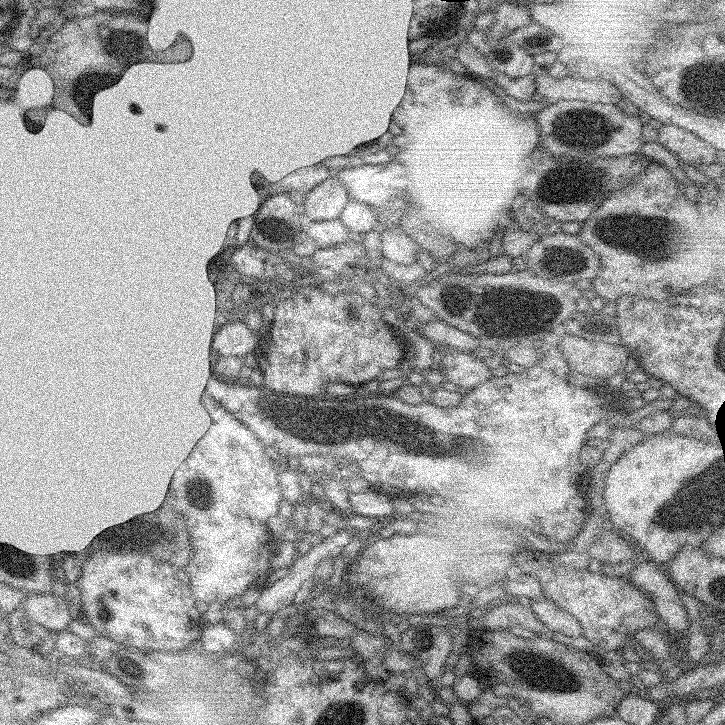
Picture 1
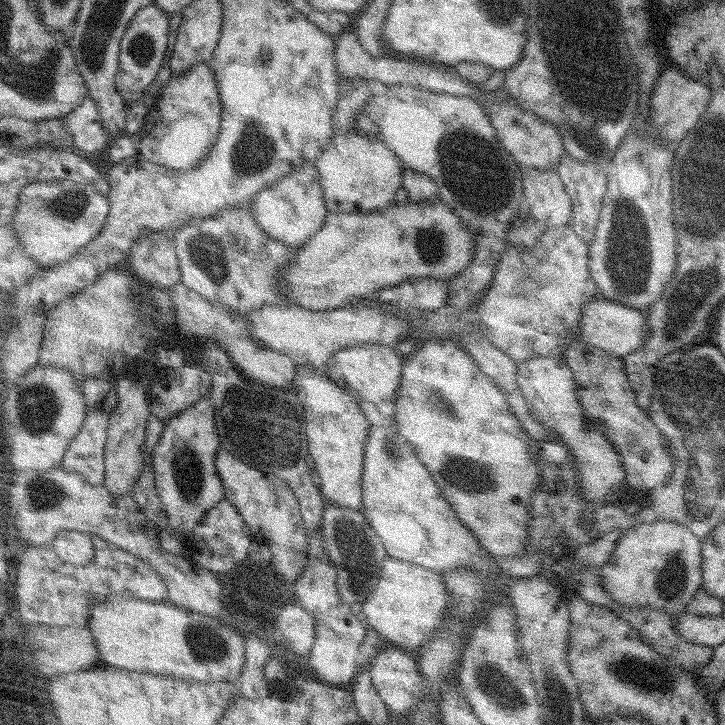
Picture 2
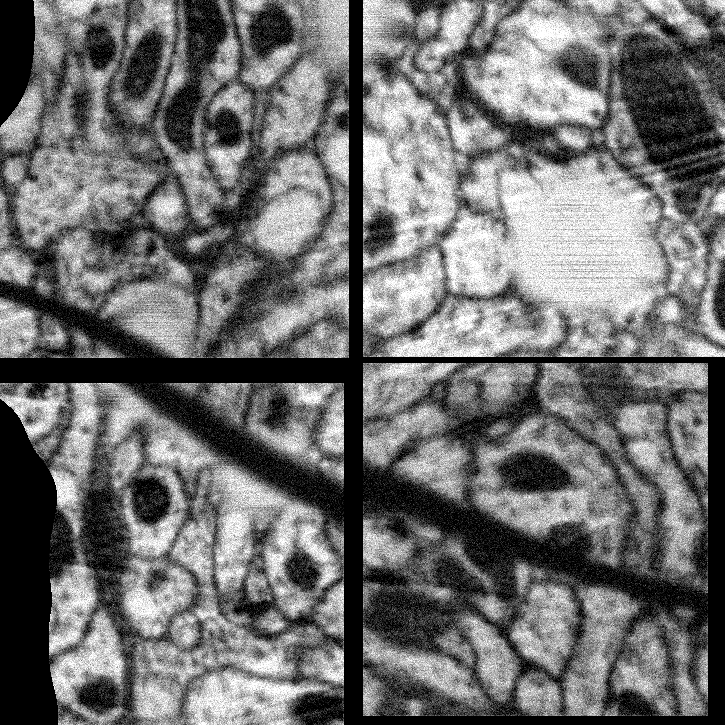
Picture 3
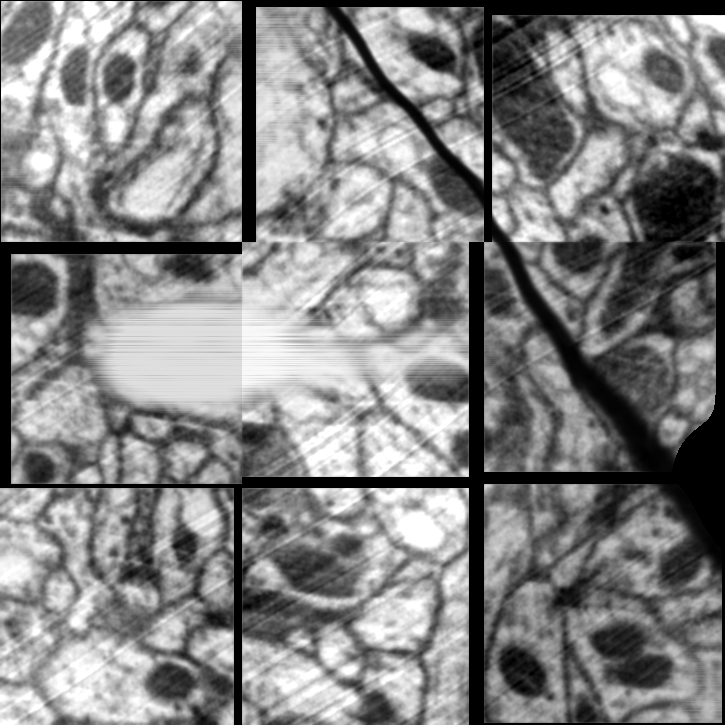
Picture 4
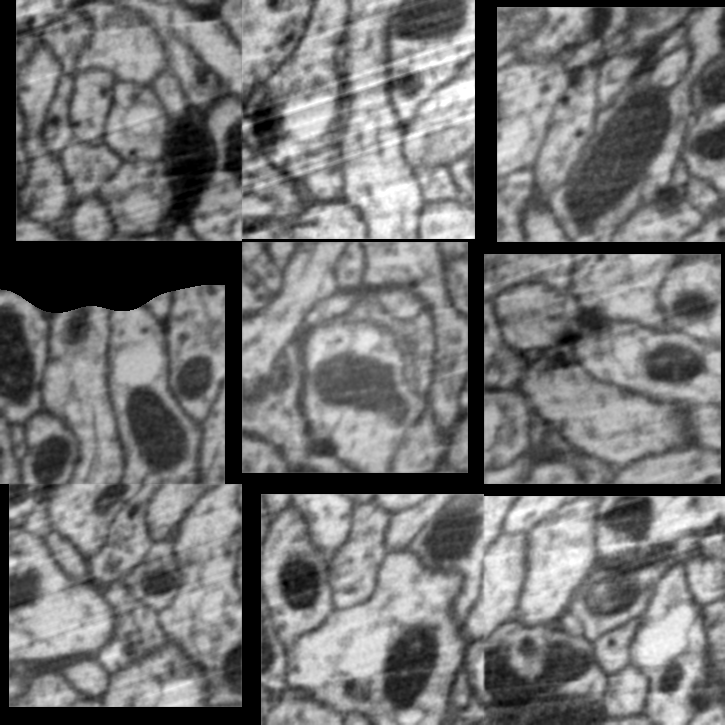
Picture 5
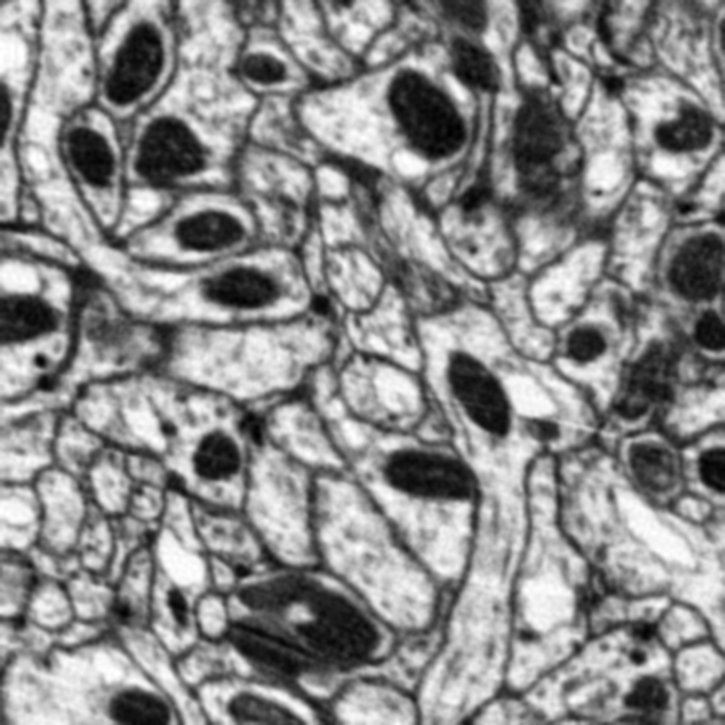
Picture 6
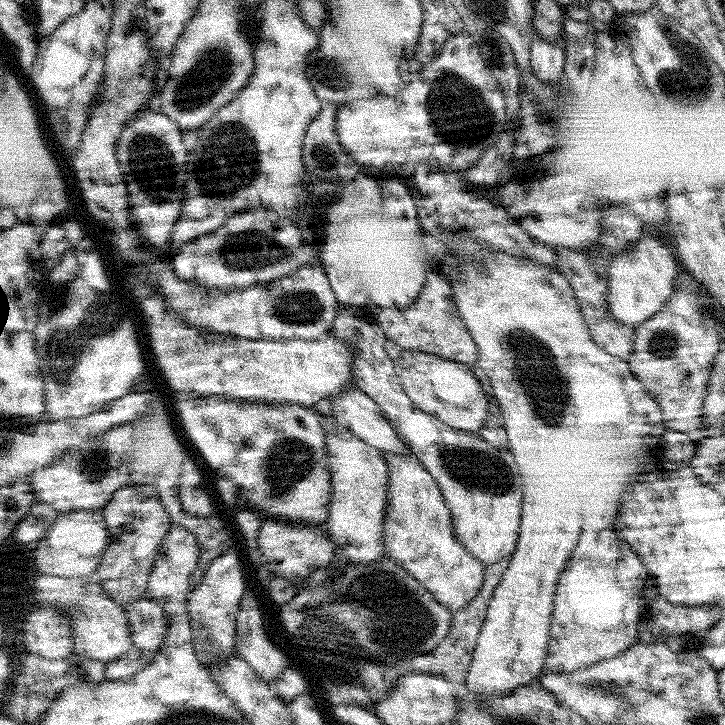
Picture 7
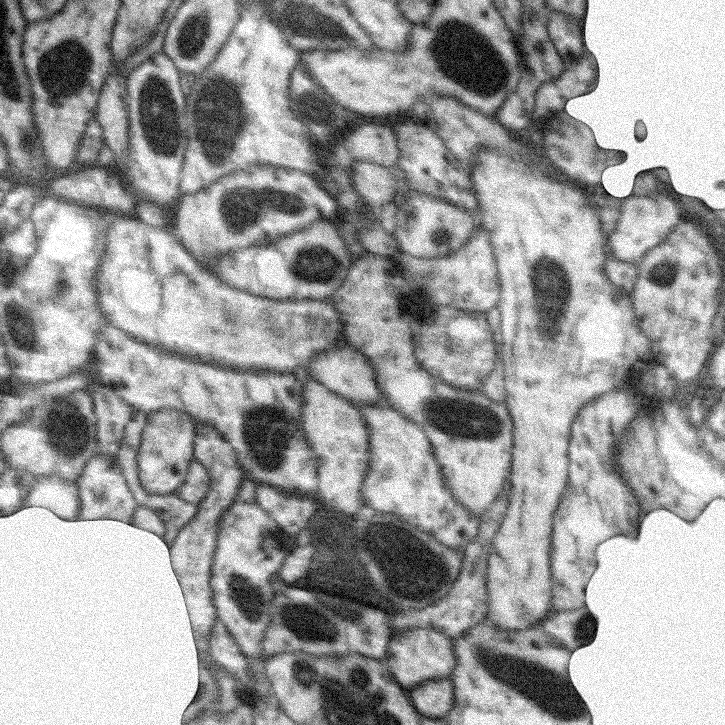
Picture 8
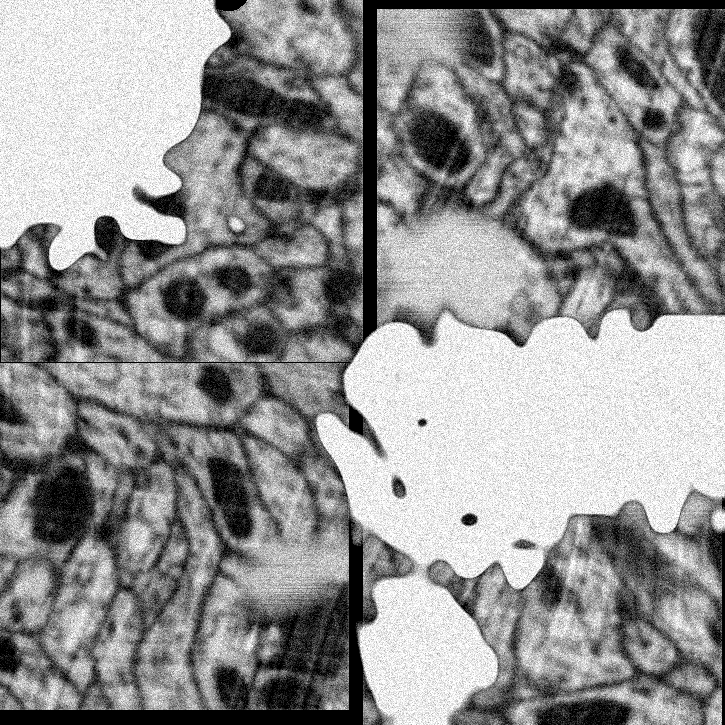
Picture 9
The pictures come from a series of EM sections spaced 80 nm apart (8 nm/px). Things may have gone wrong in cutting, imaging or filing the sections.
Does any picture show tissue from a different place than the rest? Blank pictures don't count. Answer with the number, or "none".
1

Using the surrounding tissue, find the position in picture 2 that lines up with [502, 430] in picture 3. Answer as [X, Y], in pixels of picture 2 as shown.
[414, 351]

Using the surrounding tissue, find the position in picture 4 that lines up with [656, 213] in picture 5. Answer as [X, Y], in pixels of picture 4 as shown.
[479, 134]

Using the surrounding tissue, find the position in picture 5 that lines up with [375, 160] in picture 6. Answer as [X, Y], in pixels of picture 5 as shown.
[51, 649]

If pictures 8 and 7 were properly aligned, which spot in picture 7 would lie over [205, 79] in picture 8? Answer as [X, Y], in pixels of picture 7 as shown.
[212, 134]

